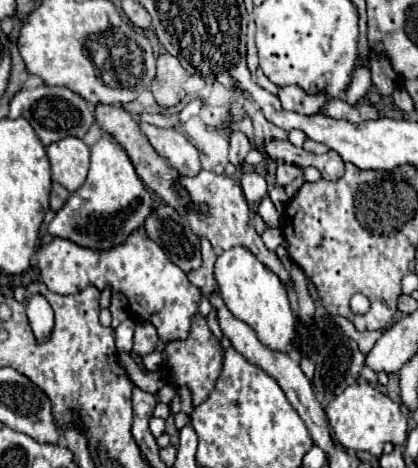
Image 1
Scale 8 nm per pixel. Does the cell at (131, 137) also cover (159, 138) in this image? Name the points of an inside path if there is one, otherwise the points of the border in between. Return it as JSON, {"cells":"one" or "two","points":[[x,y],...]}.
{"cells":"two","points":[[140,122],[140,130],[147,136],[148,142],[151,143],[156,154],[162,155],[167,159],[169,165],[179,171],[180,176]]}

